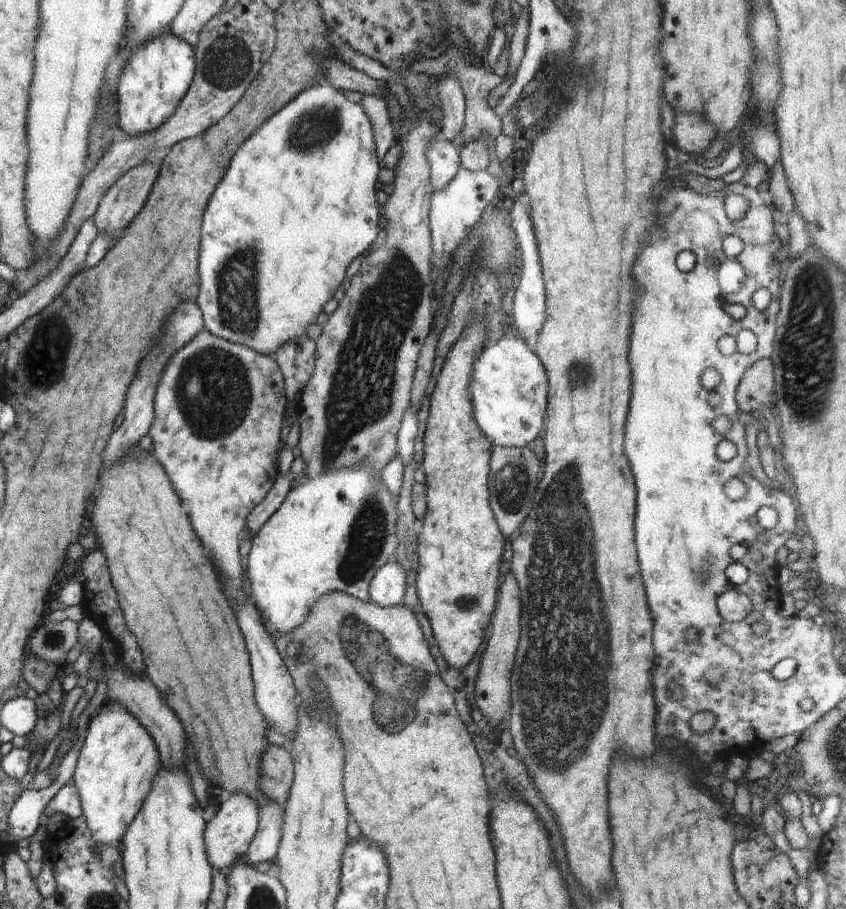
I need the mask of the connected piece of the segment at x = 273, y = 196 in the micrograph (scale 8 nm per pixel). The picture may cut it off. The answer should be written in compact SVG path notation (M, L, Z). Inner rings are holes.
M322 80L316 86L302 90L292 102L266 120L232 156L232 162L216 186L210 202L204 210L202 220L202 240L200 240L200 256L198 276L200 276L200 290L196 302L204 320L204 329L214 336L229 342L248 346L256 352L274 355L284 344L305 336L306 328L317 321L320 312L324 311L324 304L332 299L339 286L346 284L347 268L358 256L365 254L371 248L378 236L383 218L378 213L382 190L378 185L378 175L382 162L377 157L374 133L370 120L367 119L364 109L358 103L349 103L343 92Z

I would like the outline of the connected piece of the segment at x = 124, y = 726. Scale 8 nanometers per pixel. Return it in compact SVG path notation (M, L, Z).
M106 703L89 724L76 764L74 784L92 840L96 844L116 844L125 838L128 824L144 806L158 774L160 756L149 732L120 704Z

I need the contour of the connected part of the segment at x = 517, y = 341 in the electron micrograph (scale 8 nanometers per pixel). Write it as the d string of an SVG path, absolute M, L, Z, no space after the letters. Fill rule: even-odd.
M505 335L494 346L486 346L473 366L471 401L473 417L478 428L493 445L503 447L526 447L540 436L547 415L549 384L546 369L533 349L520 338Z

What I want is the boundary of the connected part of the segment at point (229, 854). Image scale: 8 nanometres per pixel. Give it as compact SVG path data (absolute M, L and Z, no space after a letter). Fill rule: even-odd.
M244 792L225 794L218 814L206 824L206 856L213 870L224 872L226 875L236 860L243 859L260 828L260 809L261 804L246 796Z

